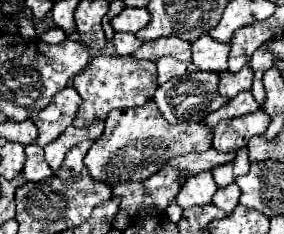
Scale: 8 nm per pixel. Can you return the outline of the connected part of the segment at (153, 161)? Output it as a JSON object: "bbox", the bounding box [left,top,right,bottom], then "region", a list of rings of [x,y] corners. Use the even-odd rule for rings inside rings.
{"bbox":[84,101,212,185],"region":[[[148,101],[142,107],[112,111],[106,119],[104,133],[94,141],[90,151],[84,157],[84,165],[94,181],[102,181],[108,185],[120,185],[126,181],[144,181],[154,175],[164,161],[194,153],[206,151],[212,147],[210,133],[204,123],[198,125],[170,125],[160,117],[154,101]]]}

